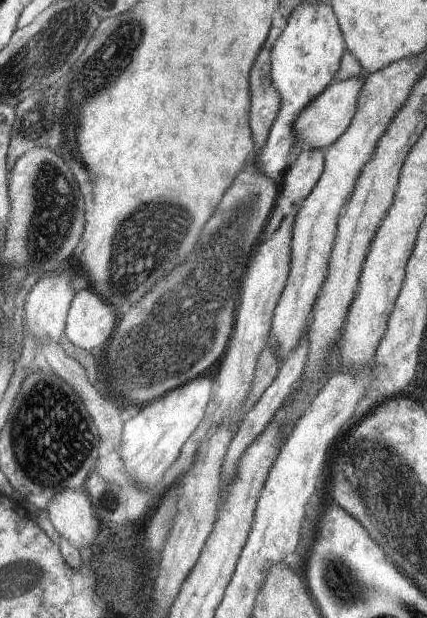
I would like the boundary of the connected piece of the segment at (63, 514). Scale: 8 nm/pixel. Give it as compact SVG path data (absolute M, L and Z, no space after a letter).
M65 488L47 506L53 528L79 549L82 544L93 544L99 531L91 503L84 491Z

